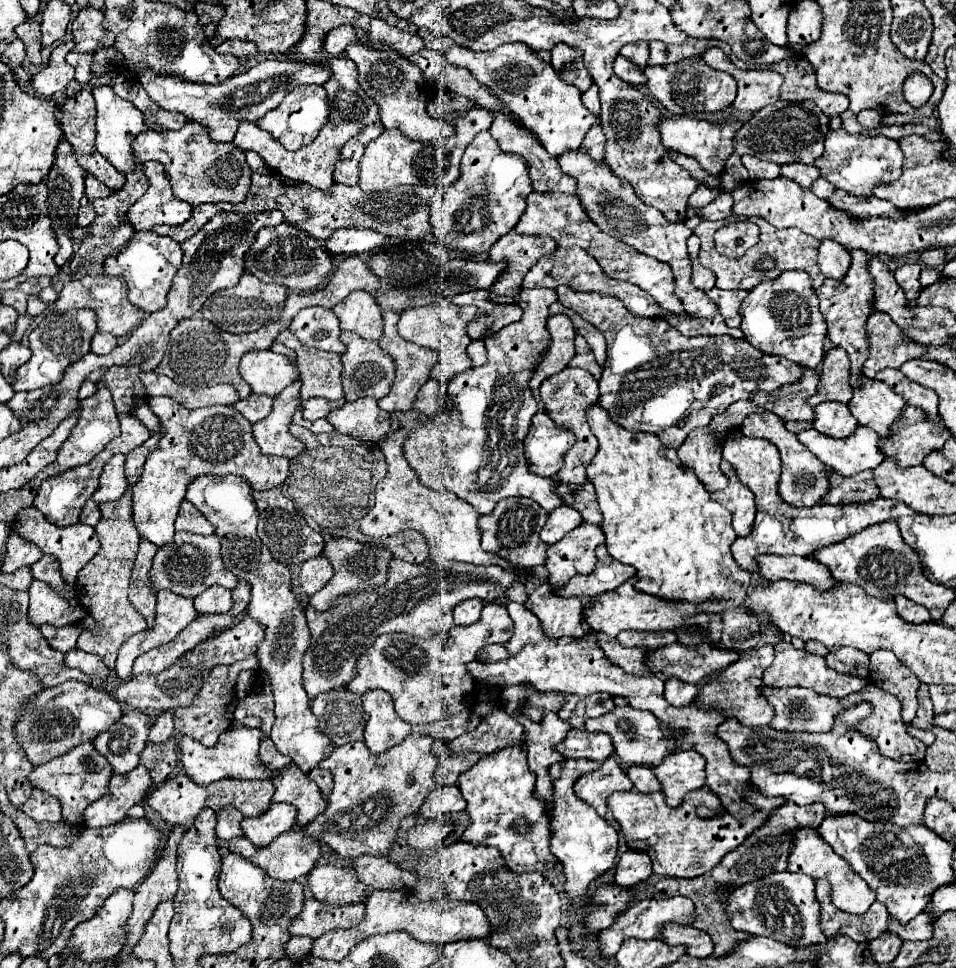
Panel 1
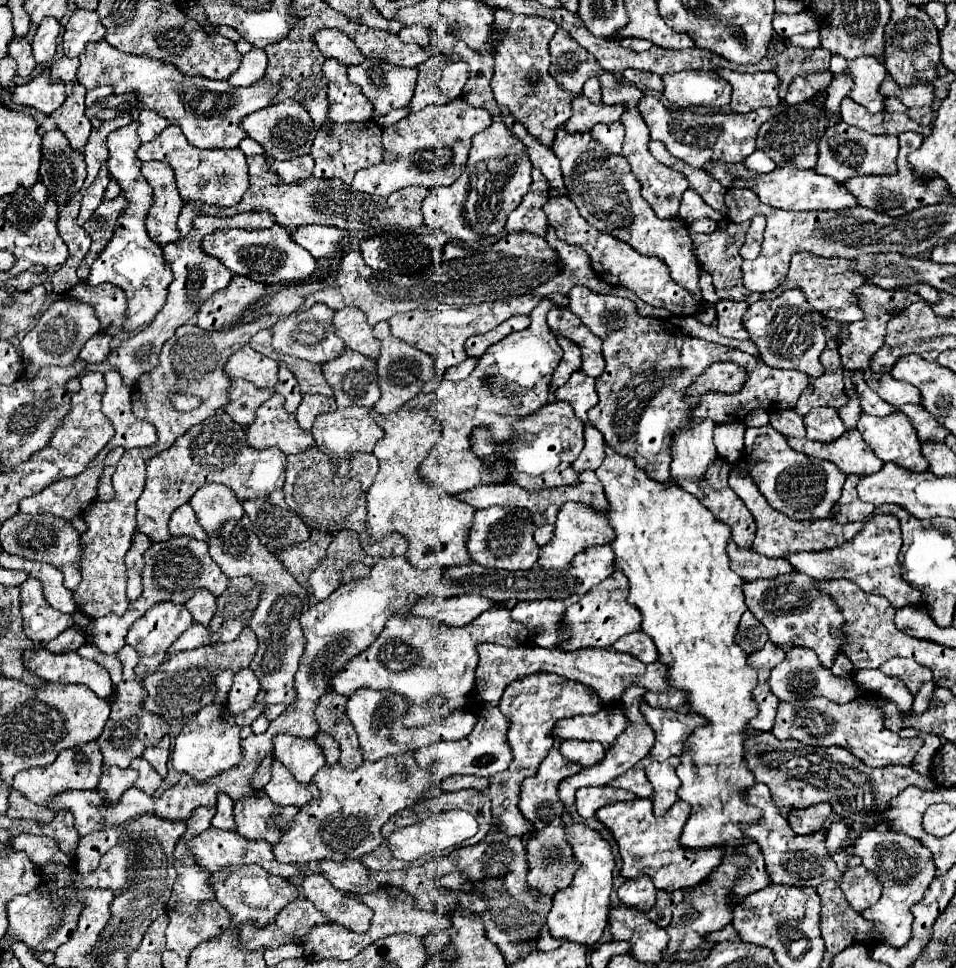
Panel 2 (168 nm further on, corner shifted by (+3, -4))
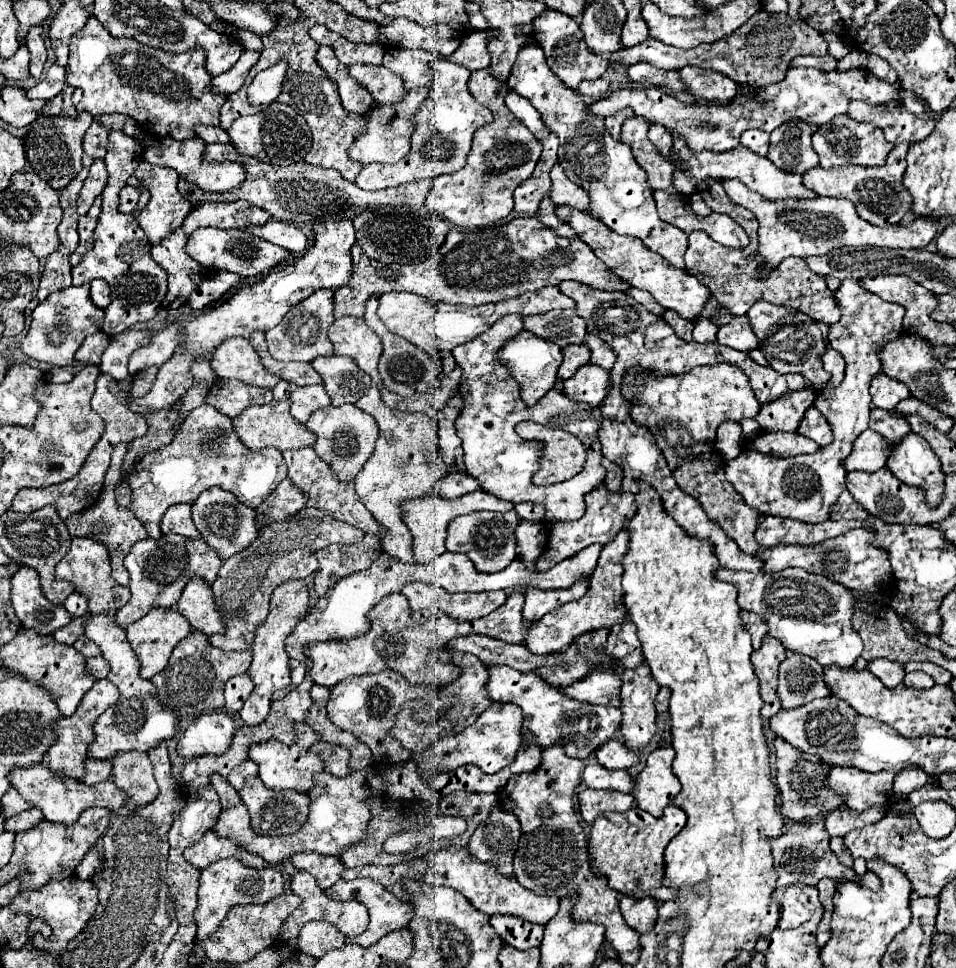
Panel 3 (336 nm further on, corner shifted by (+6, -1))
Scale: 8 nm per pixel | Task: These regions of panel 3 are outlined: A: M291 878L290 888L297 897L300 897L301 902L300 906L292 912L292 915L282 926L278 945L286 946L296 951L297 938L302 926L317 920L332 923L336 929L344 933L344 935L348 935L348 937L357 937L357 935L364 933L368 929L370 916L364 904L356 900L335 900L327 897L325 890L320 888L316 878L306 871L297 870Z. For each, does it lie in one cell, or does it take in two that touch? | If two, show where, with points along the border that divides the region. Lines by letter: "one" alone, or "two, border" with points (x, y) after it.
A: one

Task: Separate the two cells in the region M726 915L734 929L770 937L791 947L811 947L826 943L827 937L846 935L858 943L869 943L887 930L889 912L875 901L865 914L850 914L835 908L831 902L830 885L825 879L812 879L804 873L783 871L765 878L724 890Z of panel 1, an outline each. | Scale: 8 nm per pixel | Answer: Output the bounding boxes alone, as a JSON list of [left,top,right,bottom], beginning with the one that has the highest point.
[[724,871,827,947],[815,879,889,943]]

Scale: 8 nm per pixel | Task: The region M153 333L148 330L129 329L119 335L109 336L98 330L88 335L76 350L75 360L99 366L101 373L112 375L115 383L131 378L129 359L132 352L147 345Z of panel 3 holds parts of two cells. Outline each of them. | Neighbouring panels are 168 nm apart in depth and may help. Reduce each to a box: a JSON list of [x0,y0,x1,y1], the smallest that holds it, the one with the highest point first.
[[100,329,153,383],[75,330,111,366]]

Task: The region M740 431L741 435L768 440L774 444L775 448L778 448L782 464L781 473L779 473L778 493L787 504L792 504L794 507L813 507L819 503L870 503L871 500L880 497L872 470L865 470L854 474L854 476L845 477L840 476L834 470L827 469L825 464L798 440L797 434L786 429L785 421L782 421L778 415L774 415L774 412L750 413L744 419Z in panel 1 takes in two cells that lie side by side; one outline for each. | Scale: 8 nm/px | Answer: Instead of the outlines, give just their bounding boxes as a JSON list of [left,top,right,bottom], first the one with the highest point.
[[740,412,829,507],[821,469,880,503]]

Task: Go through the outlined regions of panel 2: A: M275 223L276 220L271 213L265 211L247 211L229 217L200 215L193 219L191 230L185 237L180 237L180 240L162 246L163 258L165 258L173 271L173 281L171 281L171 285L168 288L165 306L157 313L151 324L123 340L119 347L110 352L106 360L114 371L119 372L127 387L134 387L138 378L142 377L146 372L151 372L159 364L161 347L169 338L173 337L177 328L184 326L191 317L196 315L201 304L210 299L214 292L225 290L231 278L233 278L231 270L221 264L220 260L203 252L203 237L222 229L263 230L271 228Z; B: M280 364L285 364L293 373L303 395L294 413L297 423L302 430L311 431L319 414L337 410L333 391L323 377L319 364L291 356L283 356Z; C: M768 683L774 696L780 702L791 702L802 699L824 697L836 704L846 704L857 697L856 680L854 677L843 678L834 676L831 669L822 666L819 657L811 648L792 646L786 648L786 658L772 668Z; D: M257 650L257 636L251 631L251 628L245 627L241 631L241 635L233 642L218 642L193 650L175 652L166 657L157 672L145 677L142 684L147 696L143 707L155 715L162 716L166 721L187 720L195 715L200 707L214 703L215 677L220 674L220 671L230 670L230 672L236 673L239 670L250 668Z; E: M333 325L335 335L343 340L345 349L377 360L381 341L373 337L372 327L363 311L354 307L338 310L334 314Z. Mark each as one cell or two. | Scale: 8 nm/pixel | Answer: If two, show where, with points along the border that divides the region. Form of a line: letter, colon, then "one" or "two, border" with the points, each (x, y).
A: one
B: two, border (303, 395), (305, 393), (319, 393), (332, 397)
C: one
D: one
E: one

